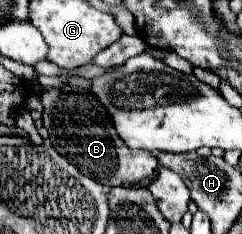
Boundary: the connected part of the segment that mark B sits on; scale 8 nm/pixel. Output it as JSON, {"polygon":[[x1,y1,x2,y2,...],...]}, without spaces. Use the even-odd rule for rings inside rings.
{"polygon":[[63,87,49,89,41,95,43,103,43,127,49,131,51,145,59,155,69,159,83,175,97,179,109,187,125,187,139,183,143,179,155,179,159,171,159,161,143,149,129,149,117,137,113,121,107,111,93,99,87,89]]}

